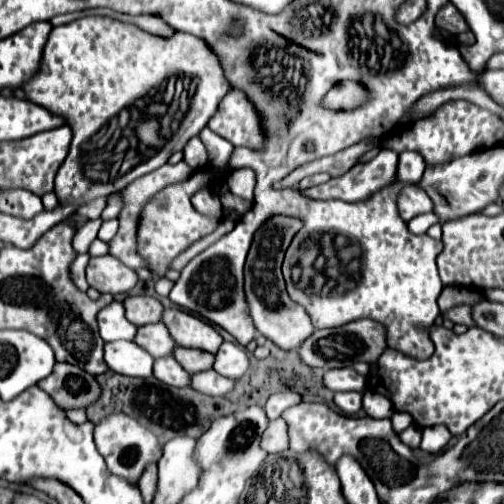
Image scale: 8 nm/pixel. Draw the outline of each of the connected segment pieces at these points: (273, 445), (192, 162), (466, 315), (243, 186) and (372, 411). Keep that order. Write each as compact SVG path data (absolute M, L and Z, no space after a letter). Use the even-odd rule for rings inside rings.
M275 419L275 421L269 421L267 429L263 431L261 447L263 447L267 453L281 453L281 451L289 449L287 425L285 425L285 421L283 421L283 419Z
M193 137L193 139L187 141L187 145L185 145L185 149L183 149L183 155L185 155L185 163L187 163L193 171L205 167L207 161L209 161L209 159L207 159L205 145L201 143L199 137Z
M453 307L451 311L443 313L443 317L451 319L453 323L463 323L467 327L473 327L473 319L471 319L471 307Z
M243 169L243 171L233 171L229 173L227 177L227 185L229 185L229 191L233 195L239 195L239 197L253 197L253 187L255 187L255 173L249 171L249 169Z
M369 390L363 393L362 409L369 417L373 417L373 419L385 419L385 417L391 417L393 415L391 401L385 399L383 395L373 393L373 391Z

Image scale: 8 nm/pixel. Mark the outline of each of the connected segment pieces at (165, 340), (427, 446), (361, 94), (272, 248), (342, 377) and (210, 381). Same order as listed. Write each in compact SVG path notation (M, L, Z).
M153 323L153 325L139 327L133 341L139 343L139 347L143 347L155 359L167 357L175 349L175 341L171 339L171 335L169 335L169 331L163 323Z
M443 425L427 427L427 429L423 429L421 449L431 451L431 455L435 455L435 451L443 451L443 447L449 443L449 439L451 439L451 433L447 431L447 427L443 427Z
M341 81L329 89L329 93L323 97L325 109L355 109L359 107L359 99L369 99L367 89L361 83L355 81Z
M273 217L269 223L265 223L253 237L251 249L255 251L255 257L247 257L245 261L245 295L249 305L249 315L253 319L255 329L265 335L269 341L273 341L281 349L297 349L303 339L307 339L313 333L313 325L305 309L291 301L291 297L285 291L283 275L281 275L281 263L285 249L289 247L295 233L301 229L299 219L291 217Z
M351 367L331 369L323 375L323 385L331 391L365 391L365 377Z
M215 369L191 375L189 385L191 385L191 389L195 389L195 391L199 391L203 395L211 395L211 397L223 397L233 389L233 381L219 375Z

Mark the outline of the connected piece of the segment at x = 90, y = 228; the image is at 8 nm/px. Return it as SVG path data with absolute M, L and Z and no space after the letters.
M95 219L95 221L87 221L83 227L77 229L77 235L73 239L73 247L77 253L87 253L91 241L97 237L99 227L101 227L101 219Z

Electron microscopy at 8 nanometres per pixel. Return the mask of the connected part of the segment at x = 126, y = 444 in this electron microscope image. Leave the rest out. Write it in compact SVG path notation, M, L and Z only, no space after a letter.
M125 413L109 415L107 419L95 425L95 445L97 451L105 457L109 471L127 479L129 483L137 483L141 479L145 465L161 457L161 447L157 443L157 437L151 431L147 431L147 427L141 427L133 417Z

